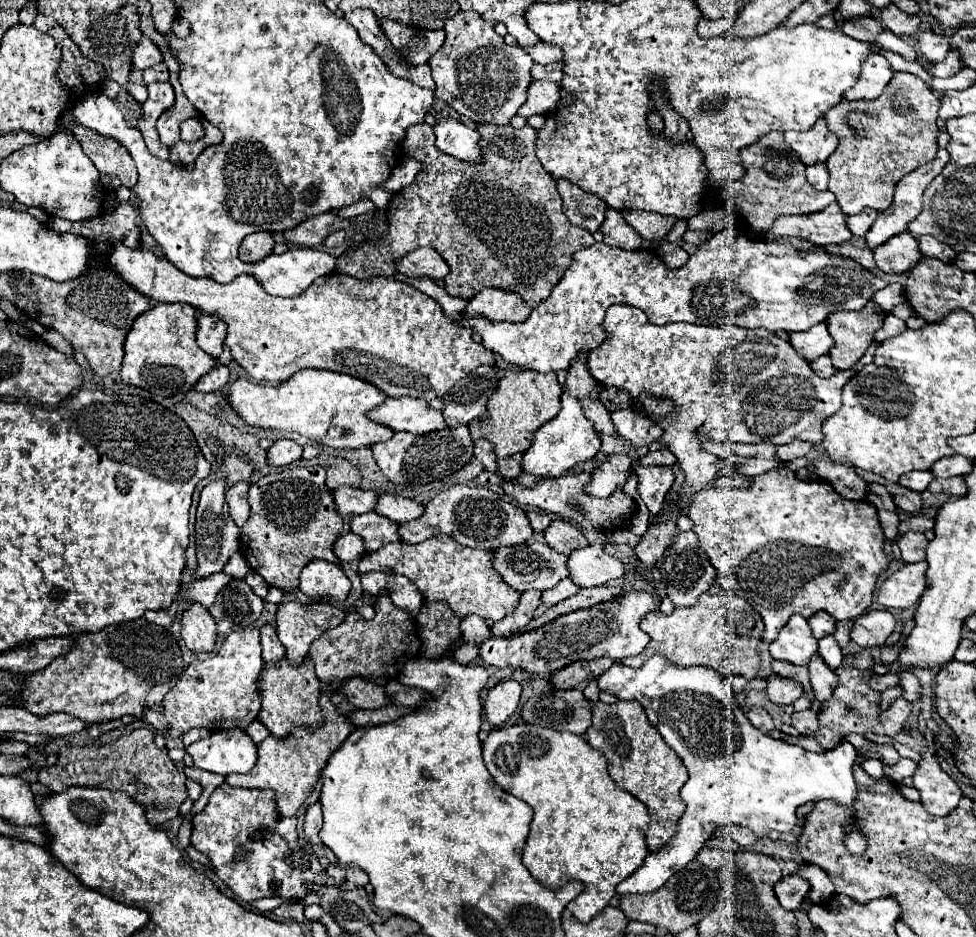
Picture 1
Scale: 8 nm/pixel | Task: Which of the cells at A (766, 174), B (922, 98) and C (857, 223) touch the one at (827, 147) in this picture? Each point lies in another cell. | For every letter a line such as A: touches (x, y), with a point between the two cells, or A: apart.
A: touches (793, 150)
B: touches (834, 134)
C: apart

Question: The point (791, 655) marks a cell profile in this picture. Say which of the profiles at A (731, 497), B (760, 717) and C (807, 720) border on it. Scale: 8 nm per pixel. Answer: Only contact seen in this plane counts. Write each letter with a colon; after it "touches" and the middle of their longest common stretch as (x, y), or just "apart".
A: touches (786, 623)
B: apart
C: apart

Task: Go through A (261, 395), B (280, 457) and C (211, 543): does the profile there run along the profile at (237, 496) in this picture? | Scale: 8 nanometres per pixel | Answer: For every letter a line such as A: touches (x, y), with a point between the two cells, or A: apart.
A: apart
B: apart
C: touches (228, 509)

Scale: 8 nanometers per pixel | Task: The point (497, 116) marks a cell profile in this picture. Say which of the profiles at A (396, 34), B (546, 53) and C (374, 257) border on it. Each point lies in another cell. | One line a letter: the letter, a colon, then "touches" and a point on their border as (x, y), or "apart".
A: touches (440, 47)
B: touches (530, 56)
C: touches (493, 123)

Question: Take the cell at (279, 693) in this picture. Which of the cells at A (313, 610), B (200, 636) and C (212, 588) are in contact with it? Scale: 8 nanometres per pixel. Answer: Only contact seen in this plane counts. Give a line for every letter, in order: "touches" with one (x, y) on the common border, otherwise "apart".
A: touches (295, 662)
B: apart
C: apart

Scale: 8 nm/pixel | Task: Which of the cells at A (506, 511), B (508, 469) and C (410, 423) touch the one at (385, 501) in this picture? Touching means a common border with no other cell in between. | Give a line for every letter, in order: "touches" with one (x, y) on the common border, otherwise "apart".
A: touches (413, 519)
B: apart
C: apart

